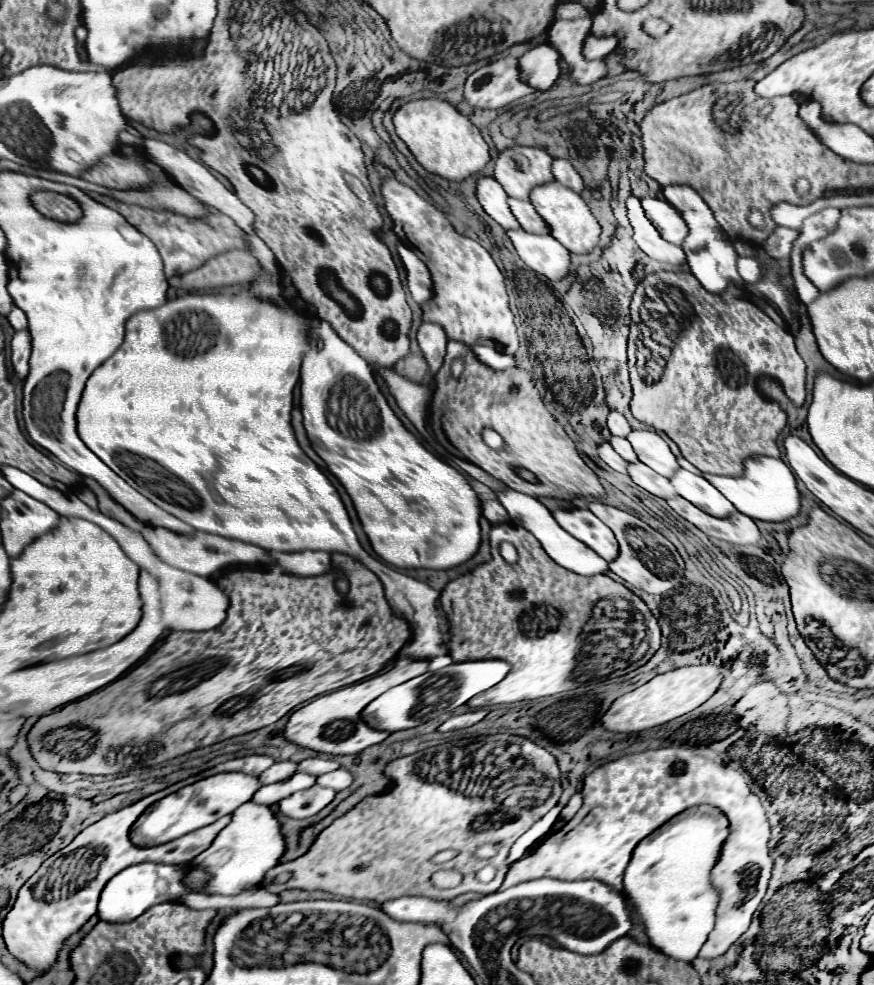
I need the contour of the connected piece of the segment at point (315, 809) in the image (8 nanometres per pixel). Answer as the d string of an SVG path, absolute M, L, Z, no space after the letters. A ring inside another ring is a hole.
M310 786L306 790L294 792L292 796L284 798L278 804L280 814L288 818L310 818L318 814L326 804L330 804L336 796L336 790L322 788L322 786Z

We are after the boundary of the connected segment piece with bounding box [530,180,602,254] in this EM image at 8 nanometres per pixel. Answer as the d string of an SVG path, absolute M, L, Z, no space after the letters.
M550 182L550 184L542 184L536 186L530 194L530 202L534 204L536 212L548 222L552 236L562 242L572 254L590 254L600 240L600 224L594 218L594 214L590 212L590 208L586 206L586 202L580 198L580 194L572 192L570 188L562 186L560 182Z

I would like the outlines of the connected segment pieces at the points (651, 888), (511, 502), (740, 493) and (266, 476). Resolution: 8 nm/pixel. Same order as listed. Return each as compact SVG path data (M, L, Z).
M692 806L634 848L624 874L624 892L634 902L652 946L670 958L692 962L714 928L718 896L710 884L710 870L718 862L726 836L728 818L718 808Z
M512 488L504 490L504 508L512 510L512 522L526 528L528 532L532 532L536 536L536 540L542 544L542 548L546 550L546 554L560 564L562 568L576 572L576 574L584 574L584 576L592 576L592 574L606 574L608 572L608 562L604 558L600 558L594 550L590 550L588 546L584 546L582 542L578 542L576 538L572 538L566 530L562 530L560 526L556 526L556 520L552 518L552 514L548 512L548 508L526 494L520 494Z
M752 456L744 462L746 470L742 478L724 478L724 476L710 476L704 474L714 488L718 488L742 514L764 520L764 522L784 522L794 518L800 512L800 492L796 488L796 480L792 470L780 458L768 456Z
M242 292L238 296L226 298L226 296L210 296L210 294L186 294L176 300L166 302L160 308L136 312L126 322L126 338L122 346L102 364L94 370L94 374L88 378L80 406L78 406L78 434L86 446L100 446L108 448L104 450L102 462L110 466L120 478L128 480L128 466L126 458L150 458L164 466L172 474L180 474L180 480L184 480L196 496L196 506L190 506L190 510L176 510L176 518L190 524L194 530L206 532L206 530L218 530L220 536L242 540L248 544L256 544L270 552L300 552L300 550L324 550L324 552L340 552L350 554L354 560L362 562L366 568L372 562L372 556L362 550L356 532L352 528L352 522L348 518L348 512L332 486L332 482L318 470L318 466L302 452L294 438L294 430L290 426L290 410L292 410L292 390L300 378L300 362L302 354L306 350L306 322L288 306L278 306L266 298L256 298L248 292Z

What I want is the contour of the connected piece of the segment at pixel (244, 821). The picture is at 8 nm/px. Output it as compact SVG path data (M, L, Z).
M246 802L232 814L232 822L216 836L212 846L194 858L192 868L198 868L210 876L208 886L204 888L206 894L232 896L240 894L242 890L256 888L266 870L280 862L282 854L284 836L280 832L280 822L276 820L274 812L268 806Z

